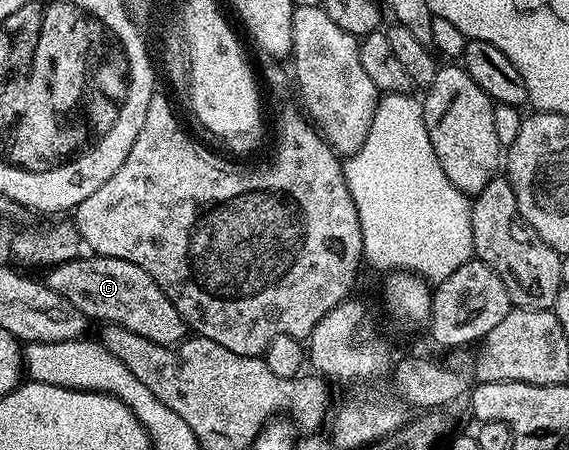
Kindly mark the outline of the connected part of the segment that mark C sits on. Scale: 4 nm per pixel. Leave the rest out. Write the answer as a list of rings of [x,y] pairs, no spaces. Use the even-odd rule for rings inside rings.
[[[93,253],[87,256],[87,259],[77,257],[51,266],[45,272],[45,284],[66,298],[87,320],[106,319],[102,321],[167,345],[177,345],[187,338],[188,324],[176,313],[174,302],[140,265]]]

